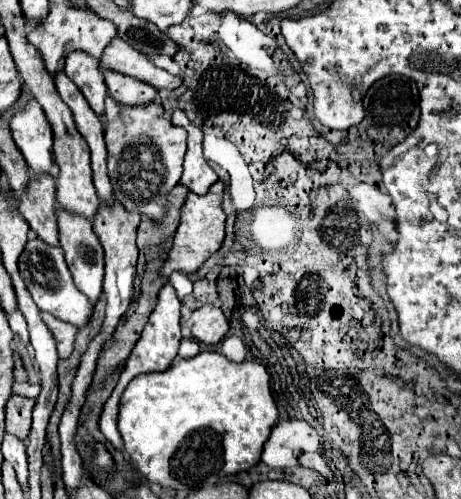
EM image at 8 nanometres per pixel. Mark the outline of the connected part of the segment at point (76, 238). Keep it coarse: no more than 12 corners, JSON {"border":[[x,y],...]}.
{"border":[[56,210],[74,284],[92,306],[102,294],[104,252],[82,216]]}

